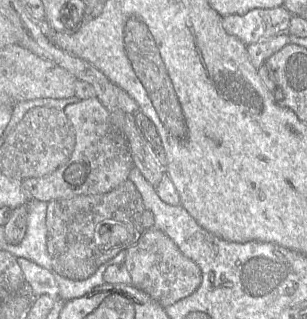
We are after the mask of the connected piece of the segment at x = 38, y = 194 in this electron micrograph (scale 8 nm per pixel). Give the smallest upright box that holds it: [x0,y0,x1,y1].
[22,97,134,202]

